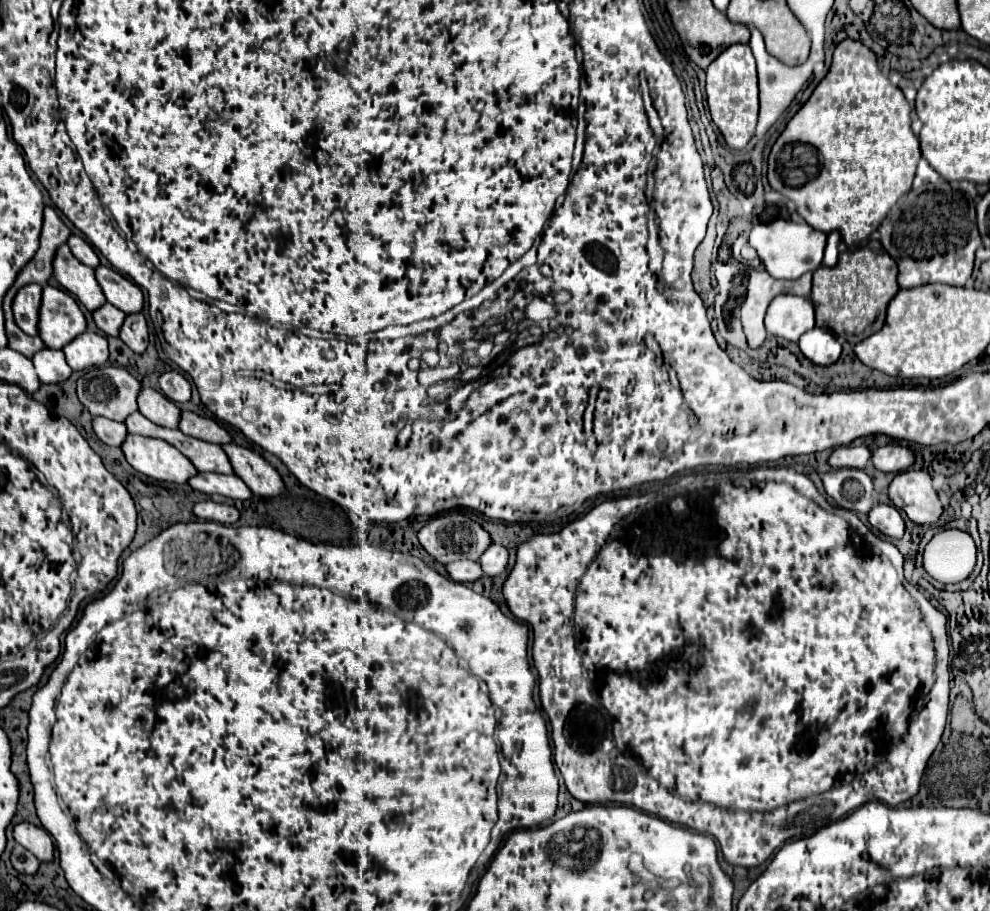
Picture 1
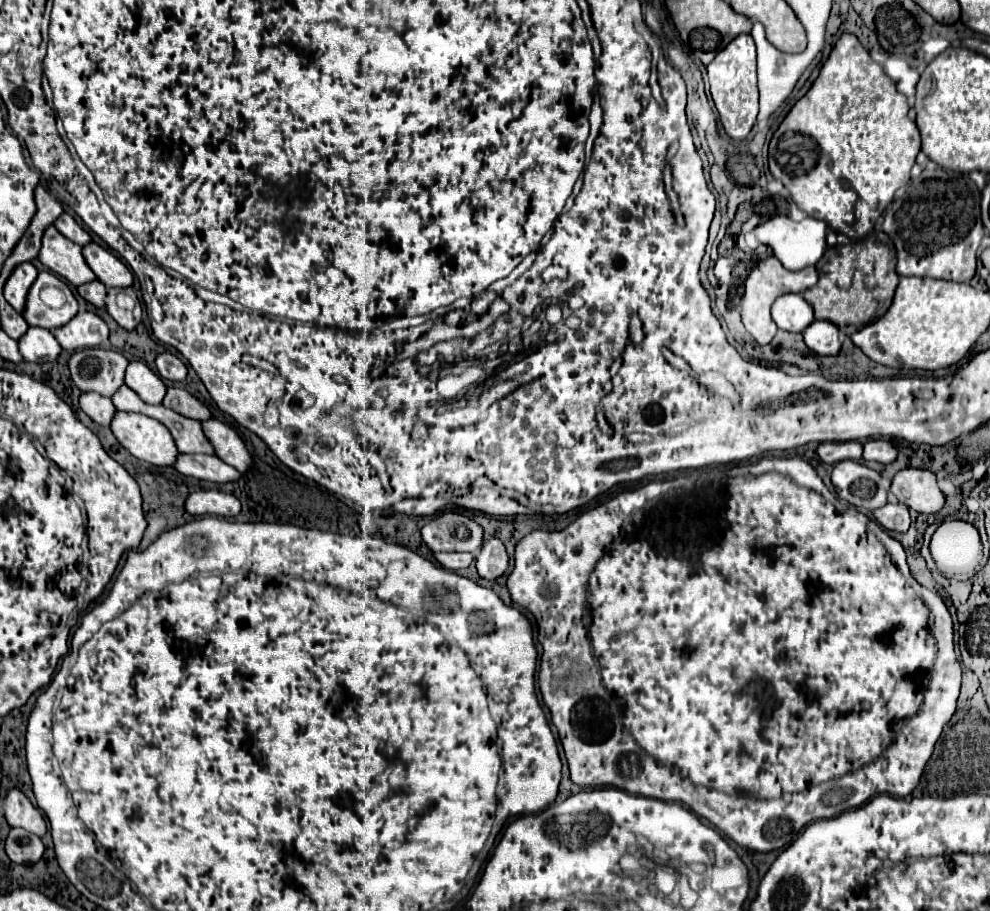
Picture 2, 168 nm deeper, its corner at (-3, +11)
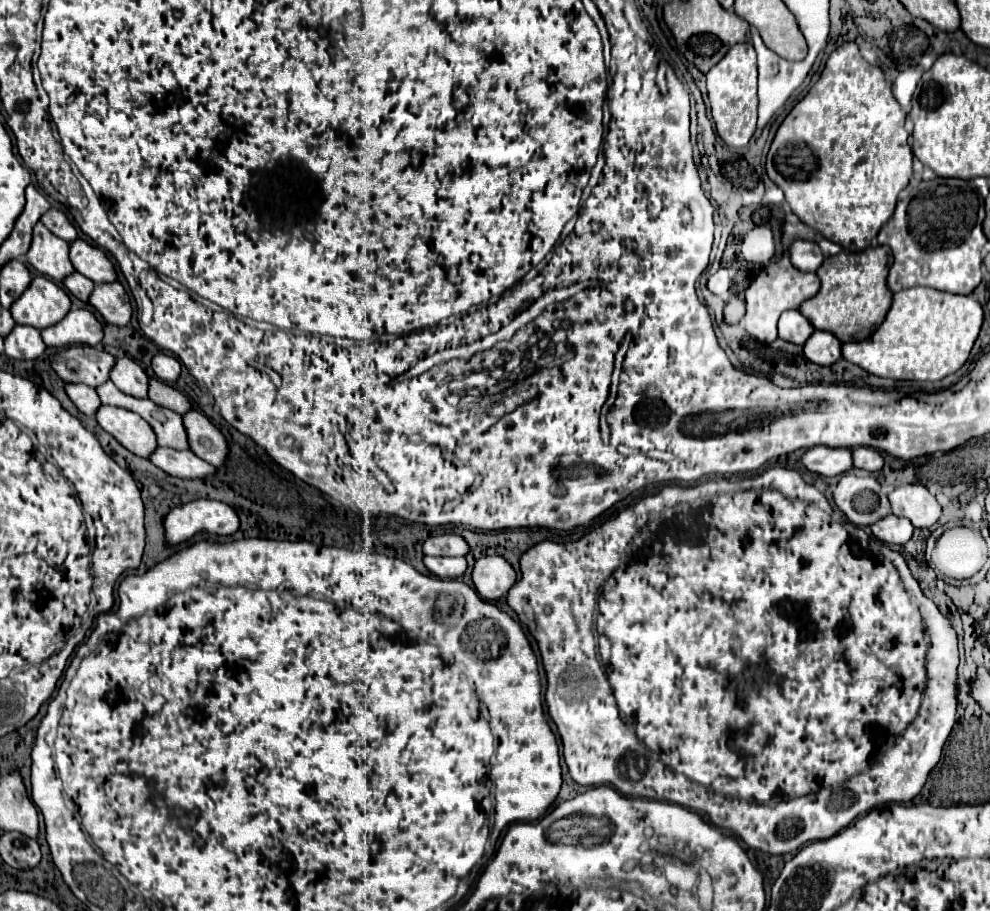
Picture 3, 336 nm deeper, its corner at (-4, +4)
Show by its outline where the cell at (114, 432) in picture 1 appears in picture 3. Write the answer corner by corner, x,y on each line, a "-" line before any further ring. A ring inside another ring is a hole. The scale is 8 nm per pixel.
64,384
64,390
80,412
94,416
94,410
98,410
98,406
100,406
100,398
94,388
90,388
86,384

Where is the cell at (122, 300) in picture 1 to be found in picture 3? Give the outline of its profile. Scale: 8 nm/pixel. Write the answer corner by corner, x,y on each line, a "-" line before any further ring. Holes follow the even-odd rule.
72,240
70,242
70,252
68,252
68,258
74,266
76,272
84,274
86,278
90,278
92,282
110,282
110,280
116,280
116,272
114,272
114,266
112,262
106,258
106,254
96,248
96,246
90,246
88,242
84,240

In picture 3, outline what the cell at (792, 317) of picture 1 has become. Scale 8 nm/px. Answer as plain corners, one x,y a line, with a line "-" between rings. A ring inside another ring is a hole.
788,310
780,316
778,338
792,344
804,344
812,332
814,332
814,326
798,310

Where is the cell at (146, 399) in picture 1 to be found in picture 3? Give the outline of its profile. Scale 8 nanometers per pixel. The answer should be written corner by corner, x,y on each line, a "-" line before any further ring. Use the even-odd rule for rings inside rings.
116,358
116,364
110,370
110,380
122,392
126,392
130,396
136,396
136,398
146,398
148,376
134,360

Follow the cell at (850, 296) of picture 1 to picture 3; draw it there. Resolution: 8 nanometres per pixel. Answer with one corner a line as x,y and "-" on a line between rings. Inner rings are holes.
880,246
866,248
862,252
840,252
836,256
828,256
816,272
822,282
820,292
802,302
800,312
816,330
832,332
842,342
862,340
884,322
892,304
892,292
886,286
888,270
888,254

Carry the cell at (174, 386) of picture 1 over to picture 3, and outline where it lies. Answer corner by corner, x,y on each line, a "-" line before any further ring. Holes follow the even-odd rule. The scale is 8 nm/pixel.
156,354
152,358
152,370
160,380
176,382
176,378
180,376
180,362
168,354

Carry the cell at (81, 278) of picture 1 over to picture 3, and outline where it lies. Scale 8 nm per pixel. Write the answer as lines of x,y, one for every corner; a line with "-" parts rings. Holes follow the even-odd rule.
40,222
32,228
32,244
26,252
26,262
56,282
74,270
68,258
68,242
54,236

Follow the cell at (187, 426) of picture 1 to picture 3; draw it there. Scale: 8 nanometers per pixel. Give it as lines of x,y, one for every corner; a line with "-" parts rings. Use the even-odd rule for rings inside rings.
150,378
148,380
148,398
164,408
170,408
178,414
184,414
186,410
190,410
190,402
186,396
182,396
178,390
174,390
172,386
160,382
158,378

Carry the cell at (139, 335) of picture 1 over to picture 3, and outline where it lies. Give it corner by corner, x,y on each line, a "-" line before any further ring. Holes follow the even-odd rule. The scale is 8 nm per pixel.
104,282
96,284
90,292
88,304
94,306
108,324
126,326
132,316
132,306
126,290
120,282

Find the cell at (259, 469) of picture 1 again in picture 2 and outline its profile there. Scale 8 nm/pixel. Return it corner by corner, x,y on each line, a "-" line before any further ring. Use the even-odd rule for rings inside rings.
209,419
201,425
203,425
203,431
205,431
207,439
211,439
213,447
215,447
215,455
219,459
233,465
243,475
255,465
253,455
249,453
249,449
241,441
241,437
231,427
221,423
219,419

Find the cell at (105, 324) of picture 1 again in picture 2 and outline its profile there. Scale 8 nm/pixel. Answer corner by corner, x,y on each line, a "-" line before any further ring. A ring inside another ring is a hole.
93,281
93,283
85,283
81,285
79,289
79,295
89,301
91,305
99,307
99,309
105,309
105,299
107,299
107,287
101,283
101,281

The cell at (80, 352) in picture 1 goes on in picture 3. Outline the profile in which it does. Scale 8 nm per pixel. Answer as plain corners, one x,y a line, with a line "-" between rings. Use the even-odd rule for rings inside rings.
74,308
60,322
40,330
42,340
50,348
72,346
72,344
90,344
96,346
102,342
102,324
88,308

